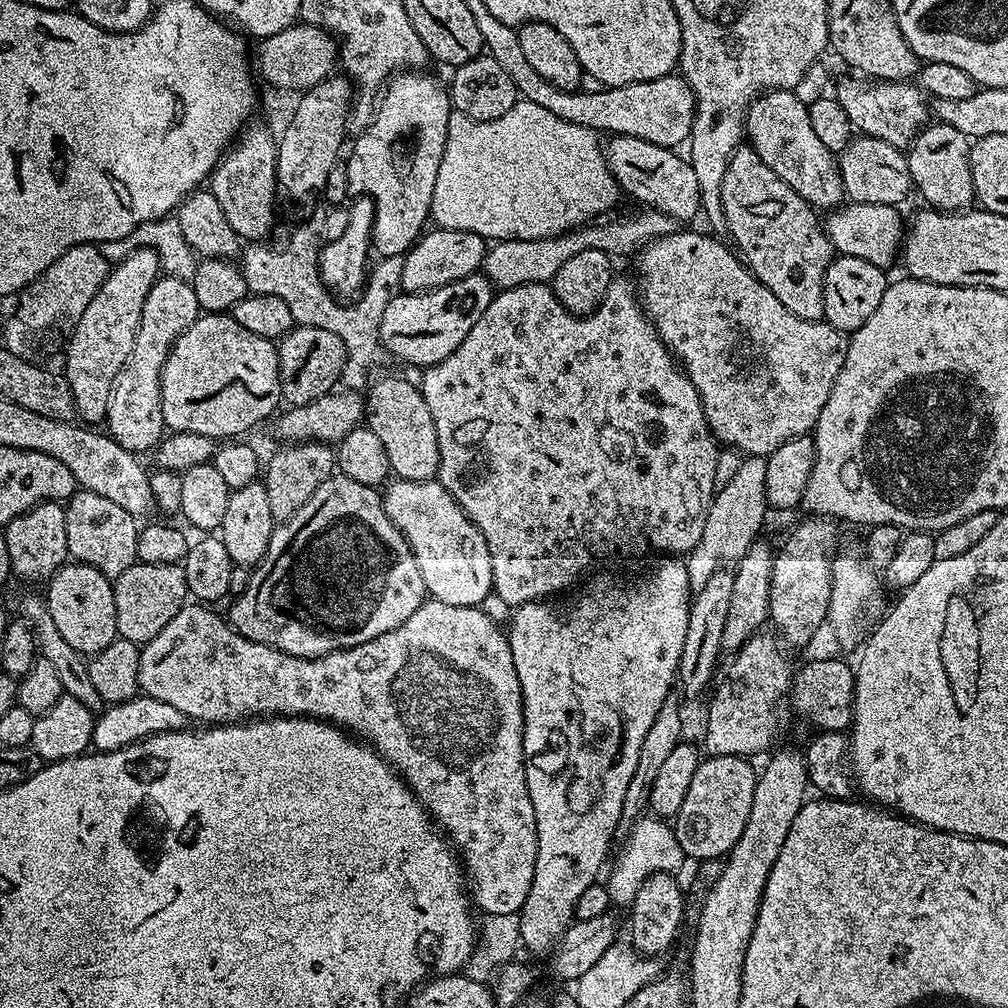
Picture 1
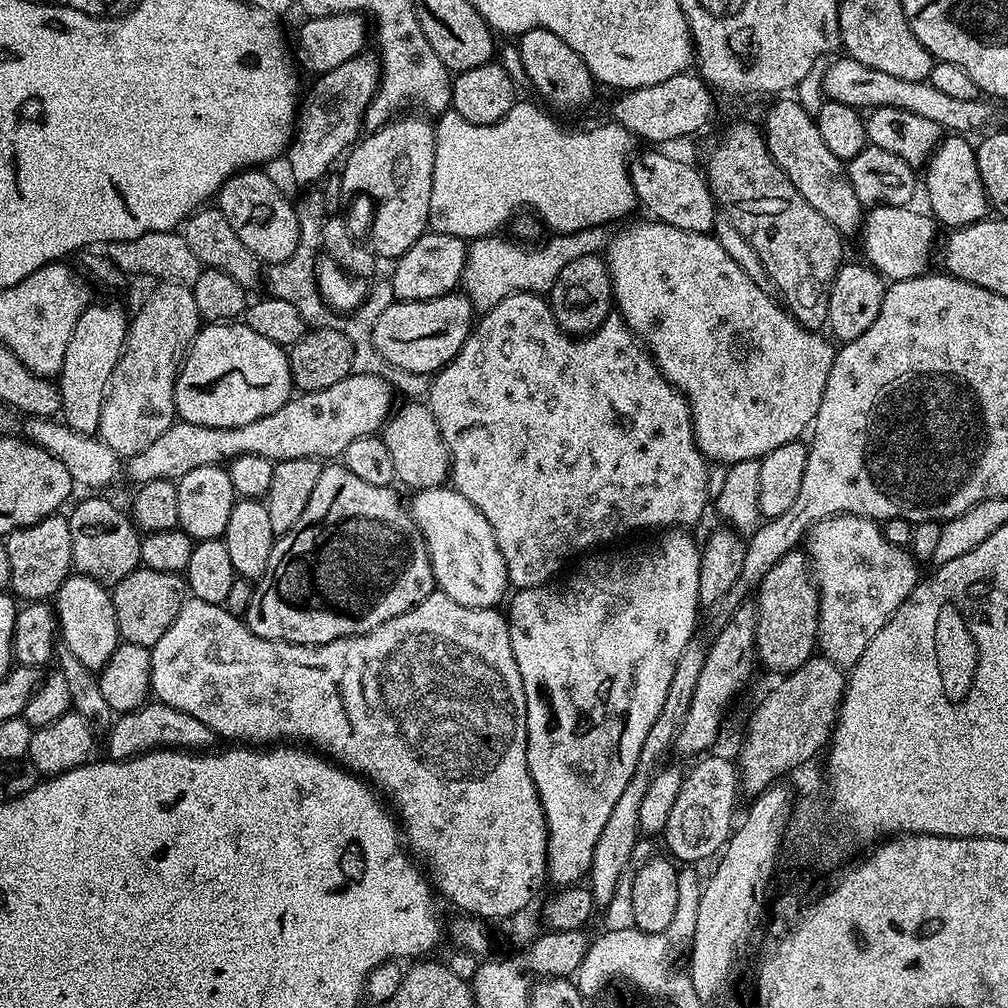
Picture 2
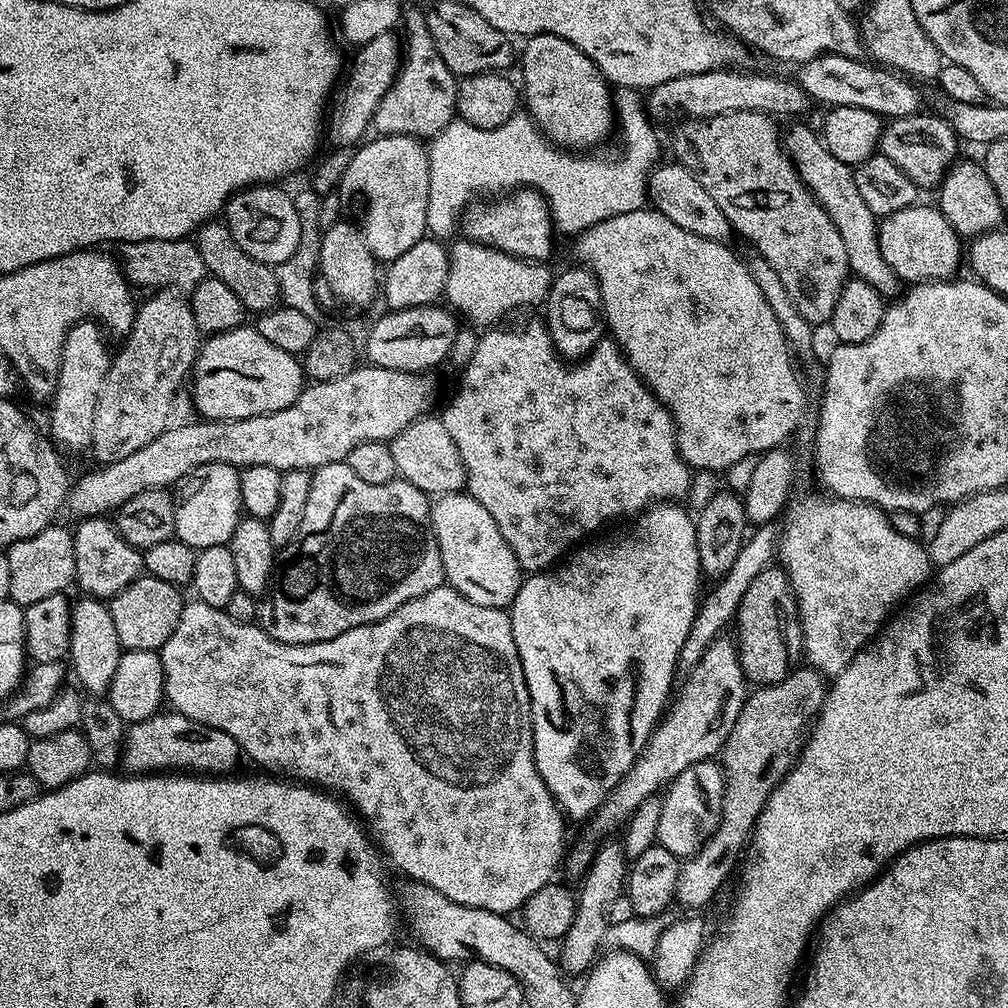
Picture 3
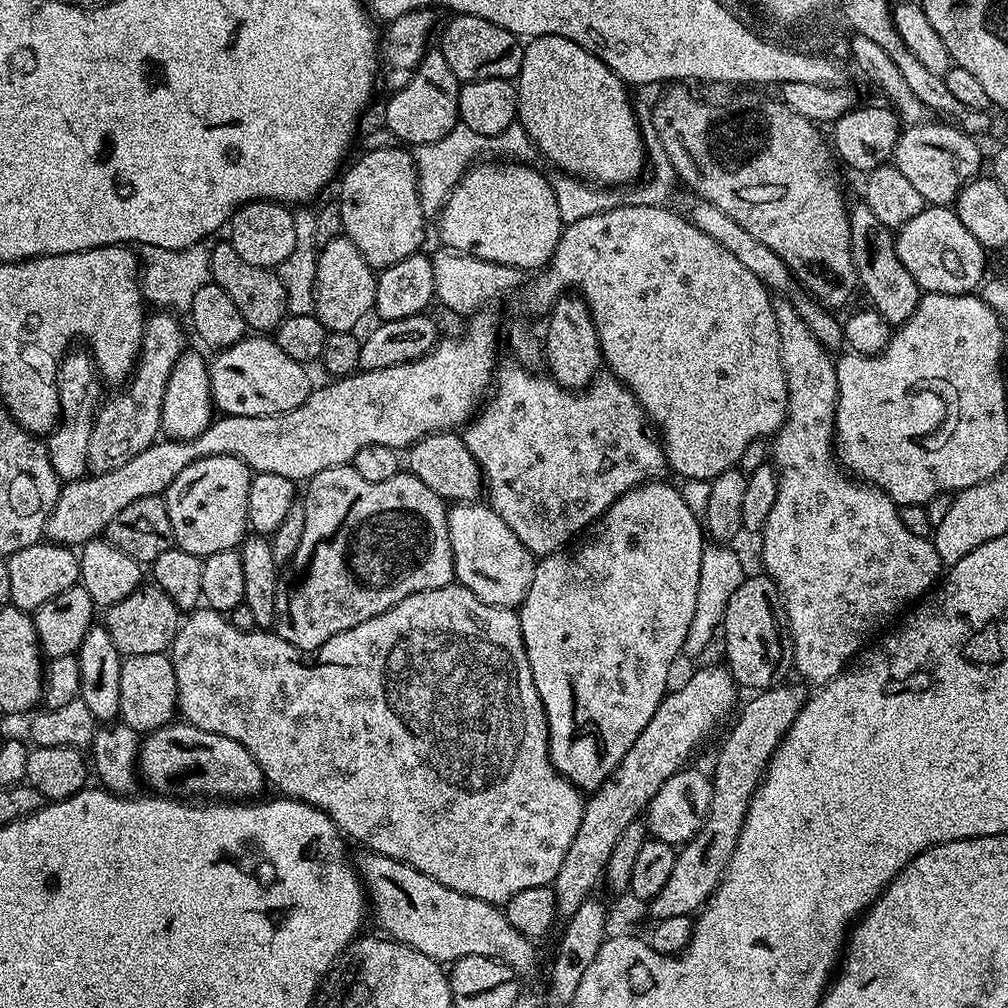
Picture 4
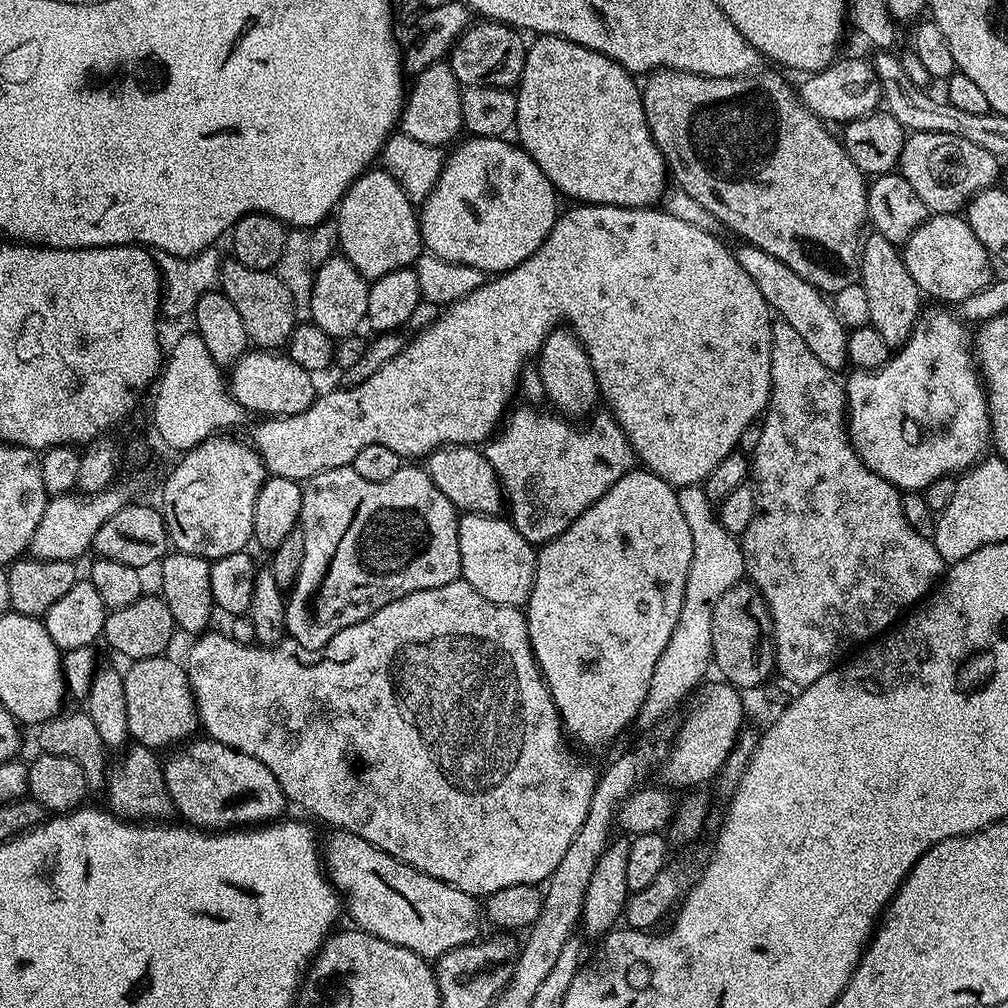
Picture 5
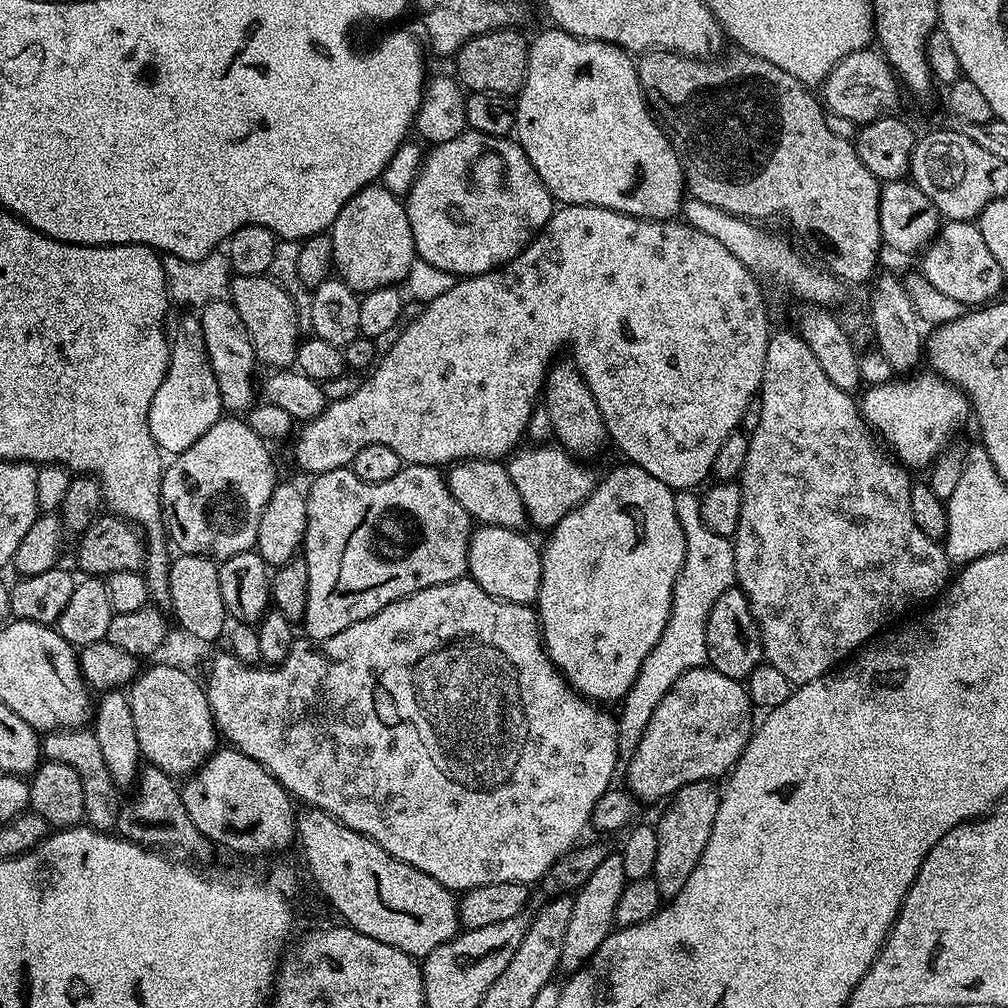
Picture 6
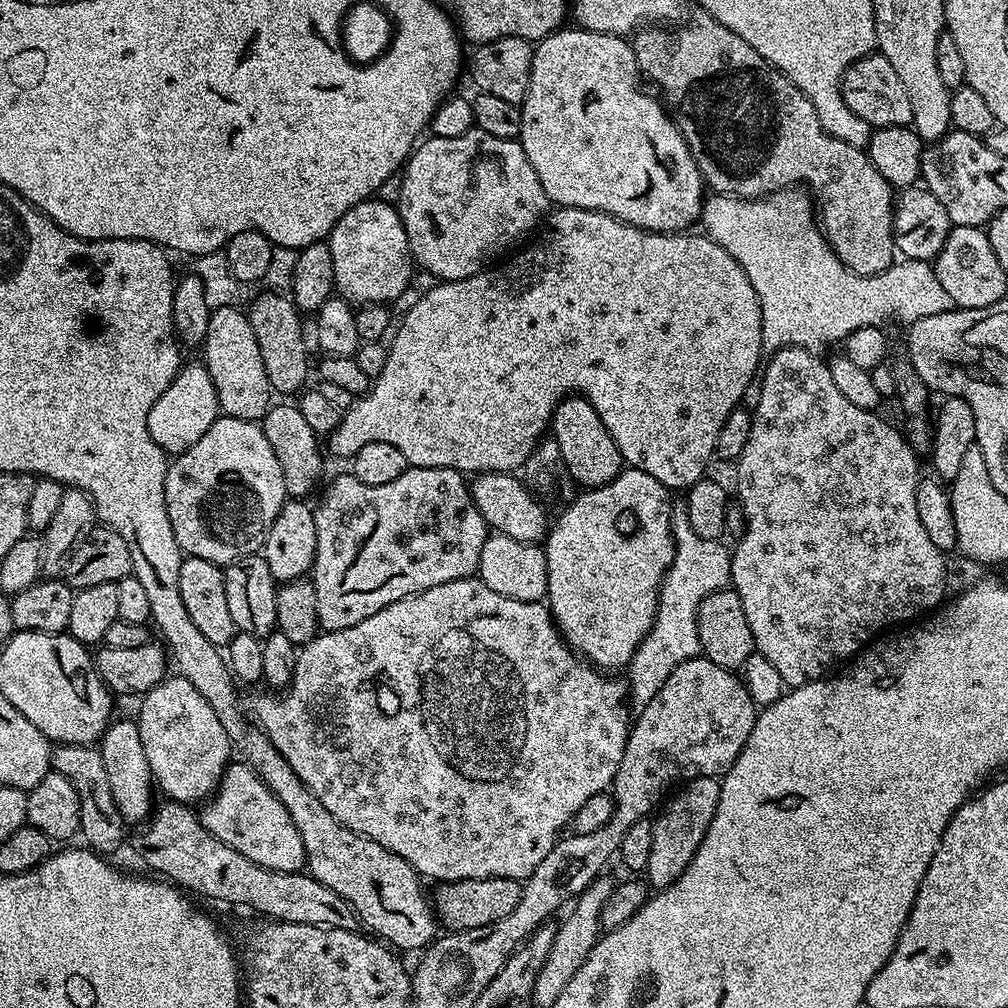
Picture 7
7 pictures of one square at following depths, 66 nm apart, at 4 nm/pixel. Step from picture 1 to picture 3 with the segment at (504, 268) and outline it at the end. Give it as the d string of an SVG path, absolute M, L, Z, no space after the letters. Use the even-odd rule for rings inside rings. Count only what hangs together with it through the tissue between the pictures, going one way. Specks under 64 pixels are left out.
M461 240L449 247L449 264L446 286L447 305L462 318L484 322L494 316L502 317L518 306L543 301L548 294L554 274L545 263L522 260L496 248L477 244L475 241Z

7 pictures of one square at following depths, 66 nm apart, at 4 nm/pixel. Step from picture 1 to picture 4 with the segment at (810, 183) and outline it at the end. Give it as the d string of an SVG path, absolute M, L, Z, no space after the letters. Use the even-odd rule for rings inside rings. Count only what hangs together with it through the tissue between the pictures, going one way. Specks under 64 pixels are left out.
M863 202L854 203L848 209L850 222L850 250L854 258L859 287L868 295L867 303L890 326L899 326L907 322L920 301L922 290L910 278L906 266L902 266L902 258L898 258L893 229L888 228L878 218L874 218L874 210L870 210Z

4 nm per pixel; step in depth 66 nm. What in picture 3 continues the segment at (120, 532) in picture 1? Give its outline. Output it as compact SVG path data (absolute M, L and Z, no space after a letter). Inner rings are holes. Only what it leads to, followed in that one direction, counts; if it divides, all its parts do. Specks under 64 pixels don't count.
M93 516L77 524L80 525L72 532L75 587L80 587L85 597L111 601L112 597L126 590L126 586L130 586L130 582L137 580L144 572L143 551L126 542L111 519Z

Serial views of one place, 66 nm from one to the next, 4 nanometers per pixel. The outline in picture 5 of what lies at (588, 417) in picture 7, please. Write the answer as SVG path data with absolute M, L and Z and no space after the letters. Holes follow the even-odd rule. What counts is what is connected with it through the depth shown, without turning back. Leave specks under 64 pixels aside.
M567 326L555 328L541 346L534 363L545 386L546 401L559 415L565 418L577 418L576 416L588 418L597 411L596 400L598 404L601 394L592 369L592 359L588 357L584 343L572 333L571 328Z

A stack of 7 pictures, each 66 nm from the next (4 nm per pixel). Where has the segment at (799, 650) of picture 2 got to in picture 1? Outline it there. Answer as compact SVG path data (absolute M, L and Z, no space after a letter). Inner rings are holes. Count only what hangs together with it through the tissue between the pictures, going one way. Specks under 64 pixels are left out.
M809 515L788 537L784 545L778 548L772 562L772 589L770 590L771 627L776 627L779 639L789 649L804 648L816 636L816 631L825 627L830 610L830 594L832 593L832 558L837 555L836 528L837 521L826 516Z

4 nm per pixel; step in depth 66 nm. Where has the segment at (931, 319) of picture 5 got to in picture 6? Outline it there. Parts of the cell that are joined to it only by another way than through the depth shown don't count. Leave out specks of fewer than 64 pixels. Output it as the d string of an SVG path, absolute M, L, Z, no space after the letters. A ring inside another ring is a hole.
M931 370L923 371L912 374L917 376L893 378L887 384L871 385L868 393L858 400L860 413L868 427L891 449L895 459L909 470L927 469L949 447L948 439L952 432L958 431L964 419L970 416L968 397L959 388Z

